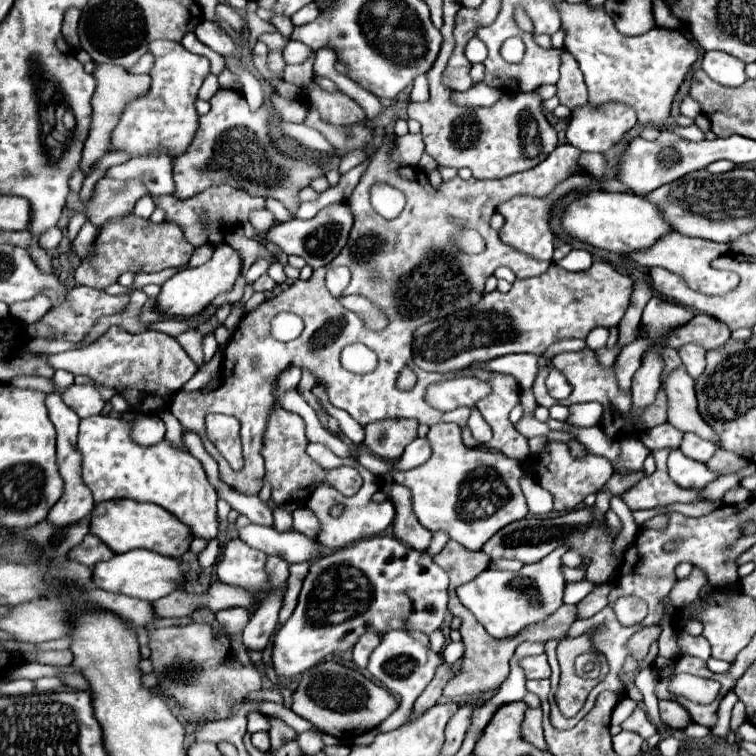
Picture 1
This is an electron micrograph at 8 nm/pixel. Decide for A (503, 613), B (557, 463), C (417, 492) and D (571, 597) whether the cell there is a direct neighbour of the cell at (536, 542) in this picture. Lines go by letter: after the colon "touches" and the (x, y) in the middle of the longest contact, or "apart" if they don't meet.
A: touches (547, 555)
B: touches (570, 510)
C: touches (503, 527)
D: touches (591, 581)

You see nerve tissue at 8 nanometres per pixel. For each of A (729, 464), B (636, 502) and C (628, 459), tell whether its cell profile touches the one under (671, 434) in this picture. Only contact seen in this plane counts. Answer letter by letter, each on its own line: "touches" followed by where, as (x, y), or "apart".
A: apart
B: touches (661, 449)
C: touches (644, 444)

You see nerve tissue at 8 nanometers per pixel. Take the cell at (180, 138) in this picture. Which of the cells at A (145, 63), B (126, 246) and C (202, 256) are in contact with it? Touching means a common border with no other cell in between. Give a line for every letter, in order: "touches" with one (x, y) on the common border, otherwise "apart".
A: touches (153, 60)
B: apart
C: apart

